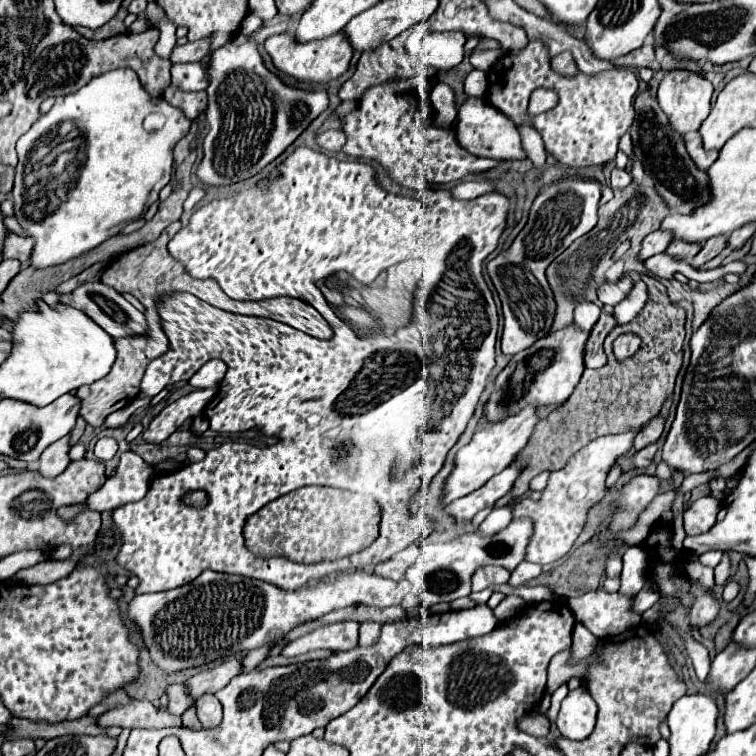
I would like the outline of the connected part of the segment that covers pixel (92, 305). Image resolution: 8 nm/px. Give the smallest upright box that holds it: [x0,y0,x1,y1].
[61,281,147,339]

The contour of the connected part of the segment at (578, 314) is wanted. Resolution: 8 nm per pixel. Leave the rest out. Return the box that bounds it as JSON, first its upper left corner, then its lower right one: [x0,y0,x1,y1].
[573,303,601,331]

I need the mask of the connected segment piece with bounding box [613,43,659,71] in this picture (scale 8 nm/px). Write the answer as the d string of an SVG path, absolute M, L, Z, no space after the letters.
M645 43L641 49L633 51L631 55L625 55L613 63L617 67L651 67L653 71L659 71L659 63L655 59L655 47L651 43Z

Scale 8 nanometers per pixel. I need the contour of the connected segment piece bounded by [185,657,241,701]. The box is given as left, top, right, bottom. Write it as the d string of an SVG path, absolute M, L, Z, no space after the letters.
M231 657L227 663L211 669L211 671L203 671L195 677L191 677L185 683L185 693L187 697L191 697L193 701L197 701L201 695L205 693L217 693L219 689L223 689L235 675L239 675L241 663L237 657Z

